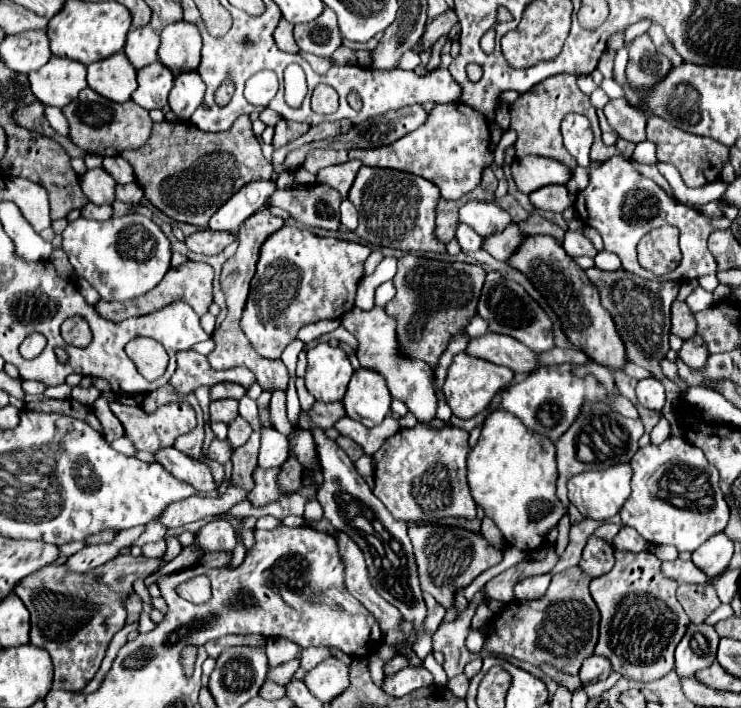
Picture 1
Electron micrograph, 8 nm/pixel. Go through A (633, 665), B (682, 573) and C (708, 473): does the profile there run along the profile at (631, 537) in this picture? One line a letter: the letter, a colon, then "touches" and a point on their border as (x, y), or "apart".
A: touches (631, 551)
B: apart
C: touches (638, 532)

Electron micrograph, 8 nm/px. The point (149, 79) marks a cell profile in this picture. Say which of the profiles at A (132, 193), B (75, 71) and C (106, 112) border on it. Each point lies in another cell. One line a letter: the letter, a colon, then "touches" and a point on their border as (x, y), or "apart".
A: apart
B: apart
C: touches (140, 105)

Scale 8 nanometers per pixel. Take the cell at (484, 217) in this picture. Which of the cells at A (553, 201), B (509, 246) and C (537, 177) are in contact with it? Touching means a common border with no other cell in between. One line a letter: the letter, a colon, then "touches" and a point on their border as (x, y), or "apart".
A: apart
B: touches (497, 230)
C: apart

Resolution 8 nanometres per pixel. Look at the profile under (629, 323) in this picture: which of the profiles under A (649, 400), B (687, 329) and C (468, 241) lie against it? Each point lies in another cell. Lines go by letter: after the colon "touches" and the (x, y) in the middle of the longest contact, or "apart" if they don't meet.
A: touches (664, 389)
B: touches (671, 316)
C: apart

